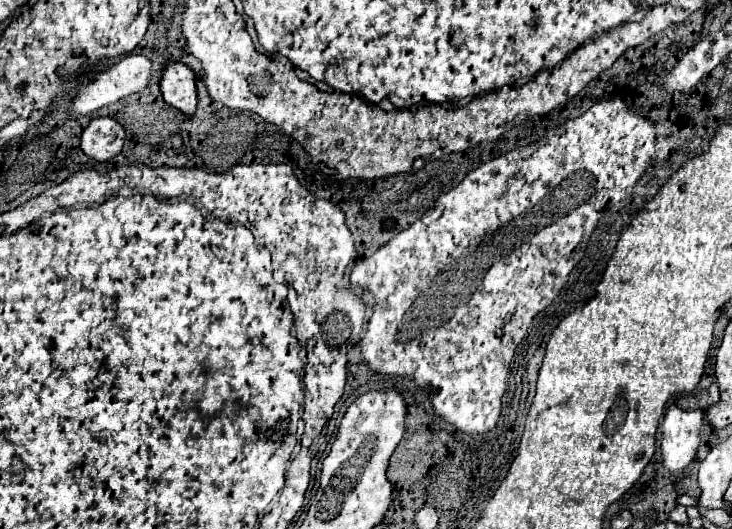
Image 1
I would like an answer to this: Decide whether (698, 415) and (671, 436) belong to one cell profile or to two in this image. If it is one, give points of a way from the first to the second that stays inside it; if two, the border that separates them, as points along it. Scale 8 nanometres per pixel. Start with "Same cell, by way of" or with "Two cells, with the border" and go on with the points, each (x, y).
Same cell, by way of (674, 430)

